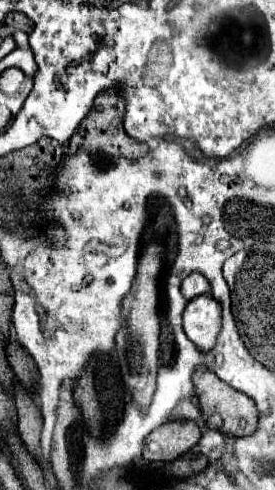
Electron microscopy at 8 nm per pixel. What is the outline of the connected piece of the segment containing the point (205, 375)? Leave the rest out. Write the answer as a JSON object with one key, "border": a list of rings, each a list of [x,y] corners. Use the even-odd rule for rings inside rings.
{"border":[[[201,367],[201,401],[199,409],[209,417],[219,413],[219,431],[241,437],[251,435],[257,427],[257,409],[251,397],[223,383],[215,373]]]}

